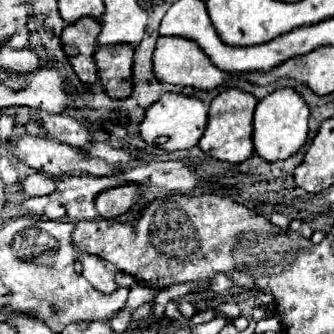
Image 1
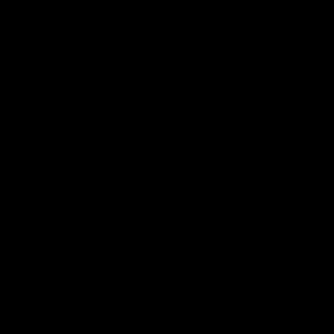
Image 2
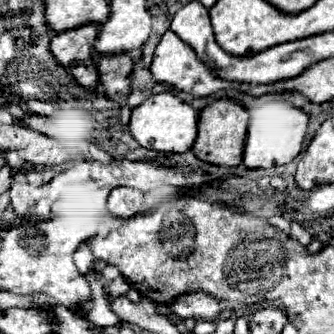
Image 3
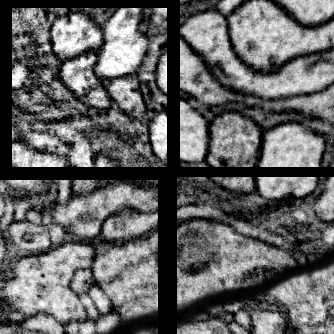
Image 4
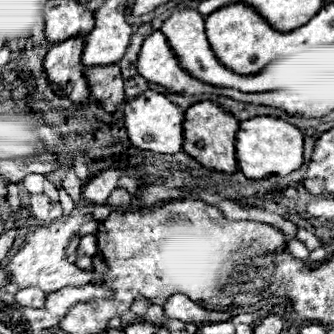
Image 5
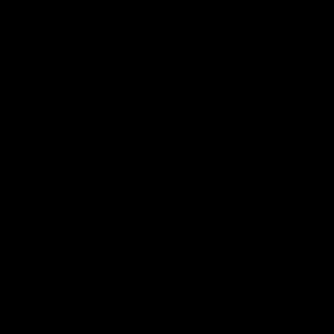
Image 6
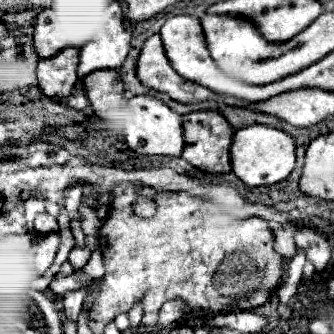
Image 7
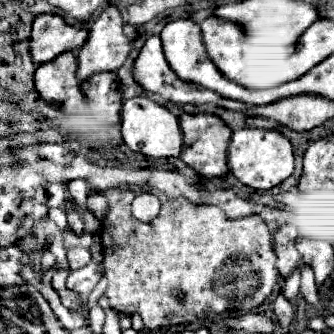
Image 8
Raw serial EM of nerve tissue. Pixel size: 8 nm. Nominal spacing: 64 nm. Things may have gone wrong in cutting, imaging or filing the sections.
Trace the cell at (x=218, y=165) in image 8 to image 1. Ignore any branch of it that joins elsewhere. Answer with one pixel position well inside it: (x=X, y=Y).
(x=230, y=136)

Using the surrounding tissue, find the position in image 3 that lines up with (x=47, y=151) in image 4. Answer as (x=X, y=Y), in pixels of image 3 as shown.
(x=35, y=134)

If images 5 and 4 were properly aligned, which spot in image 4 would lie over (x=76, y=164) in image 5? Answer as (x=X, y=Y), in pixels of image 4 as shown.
(x=71, y=190)

